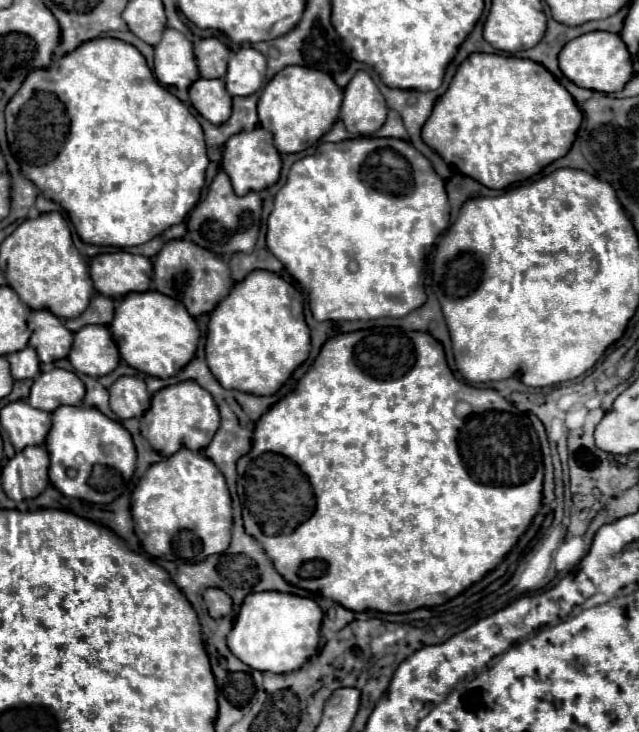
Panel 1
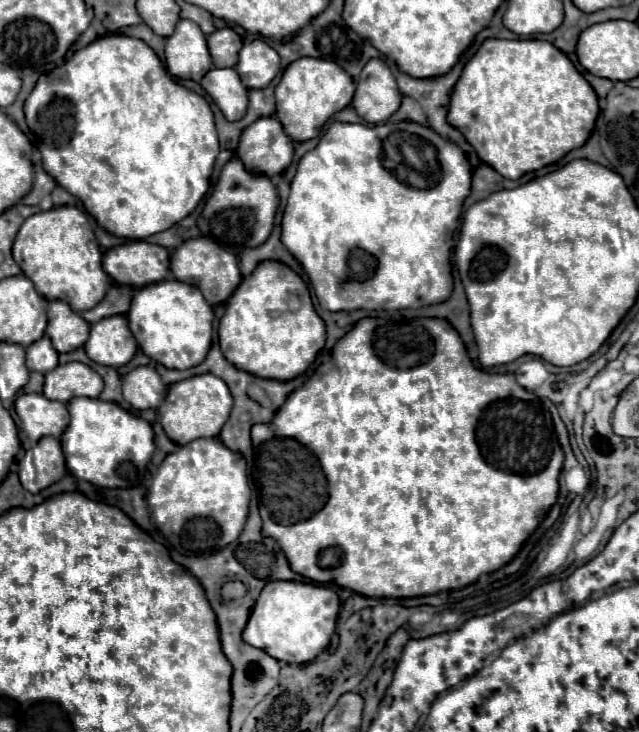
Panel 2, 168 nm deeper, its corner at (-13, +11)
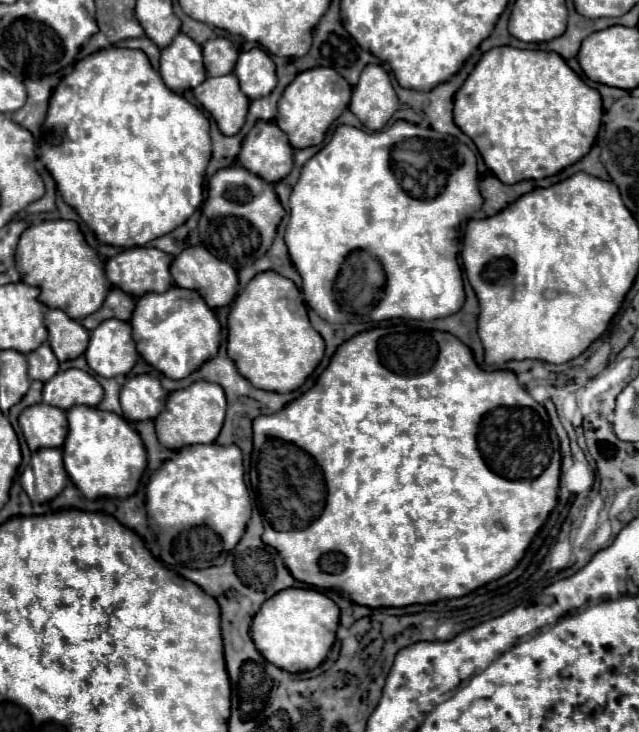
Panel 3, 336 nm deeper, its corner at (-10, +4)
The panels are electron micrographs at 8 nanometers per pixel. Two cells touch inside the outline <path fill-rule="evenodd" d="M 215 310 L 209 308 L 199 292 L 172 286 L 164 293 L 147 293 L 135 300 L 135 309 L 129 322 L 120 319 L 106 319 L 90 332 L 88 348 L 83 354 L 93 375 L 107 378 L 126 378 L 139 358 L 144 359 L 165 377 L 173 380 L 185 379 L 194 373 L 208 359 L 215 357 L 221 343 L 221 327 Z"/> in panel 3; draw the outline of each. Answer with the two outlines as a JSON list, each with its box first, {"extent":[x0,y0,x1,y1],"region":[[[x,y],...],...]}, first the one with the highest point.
[{"extent":[129,285,221,380],"region":[[[174,285],[164,293],[147,293],[137,298],[129,322],[140,358],[168,379],[180,380],[219,352],[221,324],[216,317],[215,310],[207,306],[199,292]]]},{"extent":[83,319,140,378],"region":[[[106,319],[90,332],[88,348],[83,354],[93,375],[126,378],[140,358],[132,338],[130,322]]]}]

